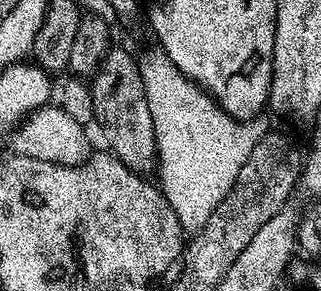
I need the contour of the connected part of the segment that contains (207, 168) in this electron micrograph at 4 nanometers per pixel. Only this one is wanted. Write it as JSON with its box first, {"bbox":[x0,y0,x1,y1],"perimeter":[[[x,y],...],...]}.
{"bbox":[139,47,266,235],"perimeter":[[[153,47],[145,57],[139,58],[142,83],[146,87],[146,103],[150,103],[150,119],[154,119],[154,139],[157,143],[164,141],[185,141],[188,145],[161,144],[156,151],[158,170],[160,169],[159,188],[167,197],[170,207],[174,209],[181,227],[189,234],[195,235],[206,227],[207,220],[218,207],[238,179],[239,171],[250,157],[251,151],[266,133],[259,120],[240,120],[232,117],[218,104],[211,93],[187,77],[175,63],[164,54],[164,50]]]}

